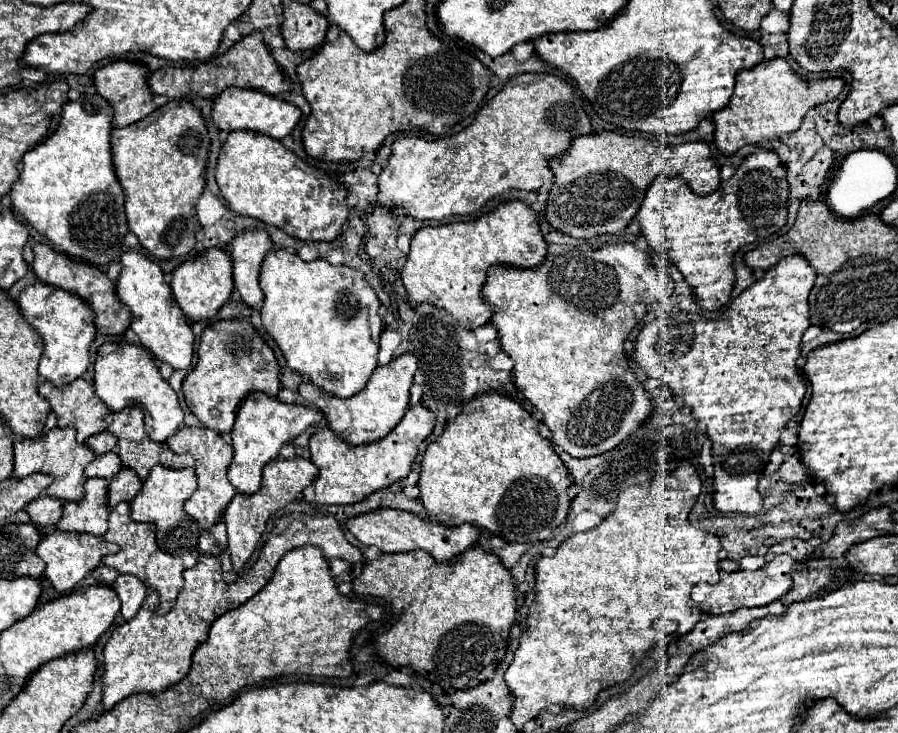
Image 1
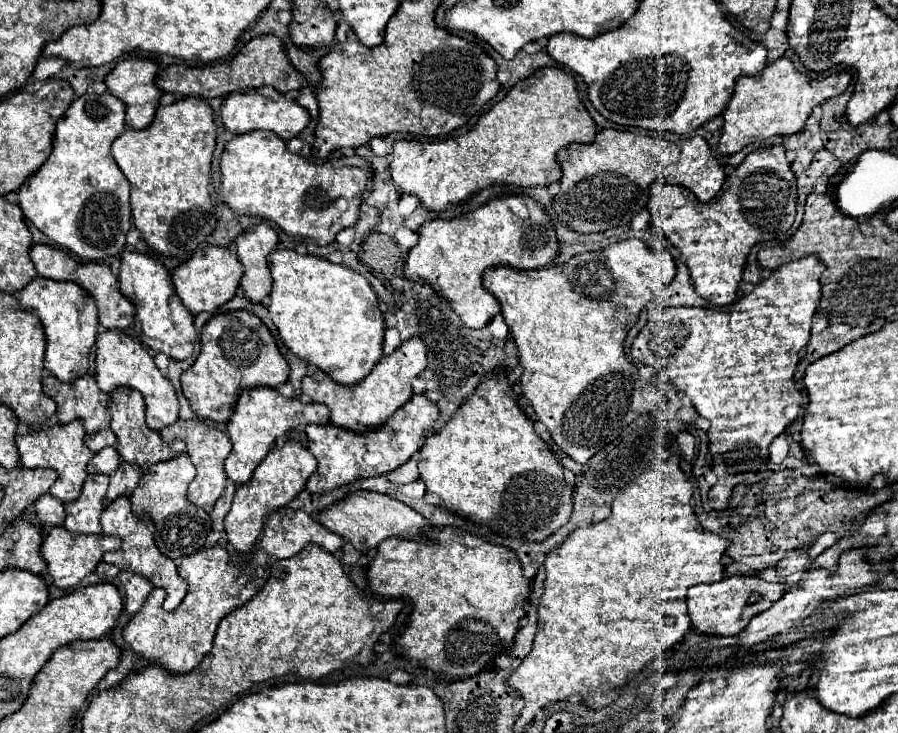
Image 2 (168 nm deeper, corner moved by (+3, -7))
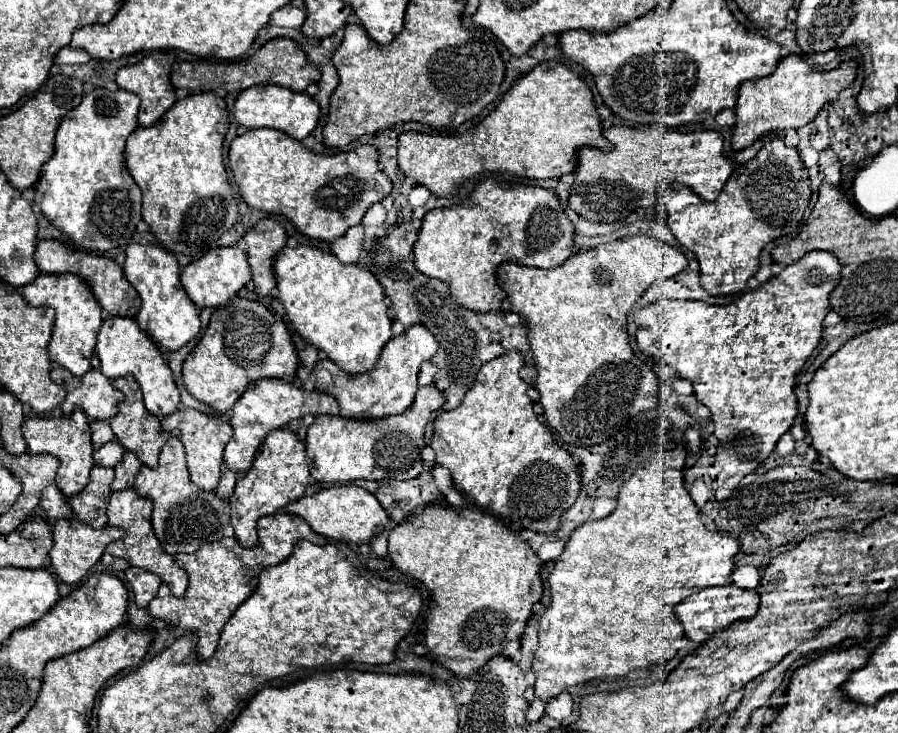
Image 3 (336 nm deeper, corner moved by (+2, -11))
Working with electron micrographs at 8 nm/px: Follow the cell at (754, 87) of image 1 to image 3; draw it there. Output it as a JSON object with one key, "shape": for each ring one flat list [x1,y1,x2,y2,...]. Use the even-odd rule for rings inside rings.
{"shape":[[787,55,779,61,777,69,769,77,745,81,739,87,739,99,735,105,735,127,731,147,733,151,741,151,751,147,759,137,781,131,781,129,799,129,815,119,825,101,833,99,839,91,847,89,855,81,857,67,853,61,841,63,831,71,813,71,799,55]]}

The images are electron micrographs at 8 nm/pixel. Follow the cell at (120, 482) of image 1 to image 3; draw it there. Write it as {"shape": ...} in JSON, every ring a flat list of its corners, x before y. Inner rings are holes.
{"shape":[[127,451,123,455,123,459,115,465,115,479,111,483,113,491,123,491,123,489,131,489,135,483,135,477,141,471,141,461,135,453]]}

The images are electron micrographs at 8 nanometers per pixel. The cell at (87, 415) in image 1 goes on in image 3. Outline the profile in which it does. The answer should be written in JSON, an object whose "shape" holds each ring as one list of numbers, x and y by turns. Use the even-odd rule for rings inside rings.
{"shape":[[53,367,51,379,67,389,67,397,61,403,65,417,69,417,75,409,83,409,89,421,111,419,117,413,117,405,123,401,123,393,117,391,97,369,91,369,83,377,75,377,63,367]]}

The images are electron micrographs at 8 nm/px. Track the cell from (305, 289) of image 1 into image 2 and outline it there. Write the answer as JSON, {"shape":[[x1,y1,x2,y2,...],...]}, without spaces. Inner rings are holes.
{"shape":[[276,249,274,253,268,255,268,265,274,279,268,311,278,327,284,345,292,353,314,363,318,369,324,369,340,385,350,387,352,383,366,377,382,357,382,341,384,341,384,317,380,319,380,315,374,311,378,309,378,297,372,291,368,279,324,257,298,255,292,249]]}

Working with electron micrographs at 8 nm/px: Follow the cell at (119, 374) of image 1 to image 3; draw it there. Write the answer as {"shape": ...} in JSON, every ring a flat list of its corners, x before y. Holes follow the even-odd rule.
{"shape":[[107,317,101,325,99,337,97,337,97,357,101,361,101,373,115,381,117,377,133,375,143,391,145,407,155,417,167,417,173,411,179,409,181,397,179,389,175,387,171,369,165,365,165,359,157,345,139,329,135,319,131,317]]}

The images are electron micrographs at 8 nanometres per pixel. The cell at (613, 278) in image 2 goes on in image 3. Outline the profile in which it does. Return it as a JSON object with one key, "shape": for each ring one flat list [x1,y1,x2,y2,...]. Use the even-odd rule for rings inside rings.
{"shape":[[633,235,633,237,625,237,621,241,599,245,595,249,589,249,587,253,575,253,563,265,553,267,553,269,533,269,533,267,515,265,515,263,503,263,497,269,497,283,507,293,509,301,511,301,511,311,517,313,521,319,525,319,525,327,527,327,527,335,529,335,529,345,531,345,531,353,533,353,533,359,535,359,535,369,537,369,535,387,537,387,537,391,541,395,539,403,545,409,545,419,547,419,549,427,559,435,561,443,569,443,569,445,577,445,577,447,599,445,599,443,607,441,609,437,613,437,619,431,619,427,625,425,625,421,629,421,637,413,657,407,657,389,659,389,659,383,657,383,657,377,655,377,653,369,633,355,633,349,629,345,629,333,627,333,627,313,639,301,639,297,649,289,649,285,653,285,659,279,675,277,685,267,687,267,687,259,685,259,685,255,679,249,675,249,675,247,663,243,663,241,657,241,653,237,647,237,647,235]]}

